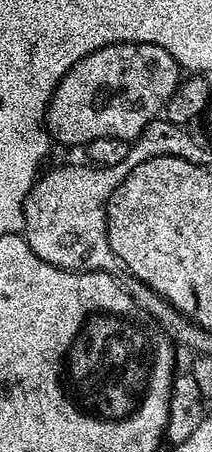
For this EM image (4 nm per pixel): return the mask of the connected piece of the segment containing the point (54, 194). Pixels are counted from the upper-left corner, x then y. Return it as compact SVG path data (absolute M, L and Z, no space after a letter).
M155 119L154 129L150 129L150 133L143 130L146 141L137 145L138 149L130 145L134 151L134 157L130 157L130 161L124 159L115 165L101 167L90 163L62 165L59 169L48 170L46 174L43 172L31 185L30 193L22 207L24 236L32 252L44 263L54 265L58 269L73 269L84 273L113 270L116 258L106 234L108 199L121 182L118 177L124 180L122 173L128 176L126 169L133 170L130 165L134 166L134 161L144 163L142 157L146 160L152 159L150 153L166 157L166 149L178 149L178 145L182 145L182 141L178 141L178 133L170 129L172 124L165 119Z

